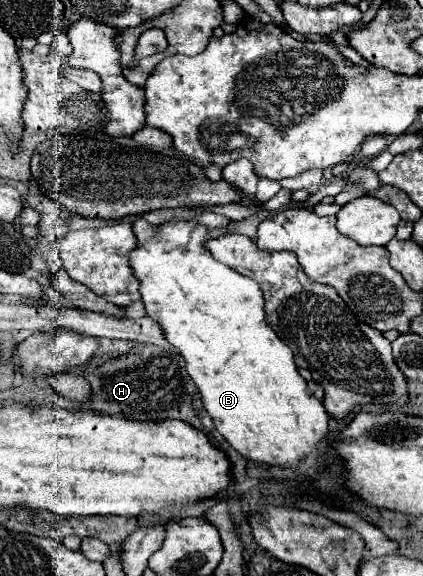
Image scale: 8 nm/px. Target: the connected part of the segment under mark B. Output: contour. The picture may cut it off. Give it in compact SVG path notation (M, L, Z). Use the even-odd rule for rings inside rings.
M204 213L192 221L168 221L150 243L138 245L132 251L132 269L140 279L140 295L146 305L146 313L160 321L166 339L178 347L190 377L198 385L216 431L232 449L256 465L290 469L298 475L316 475L324 471L326 457L320 455L320 443L328 435L330 413L298 375L294 355L288 345L284 345L266 323L264 297L256 281L236 273L224 263L218 263L204 249L208 229L222 227L226 223L228 217L218 213Z

